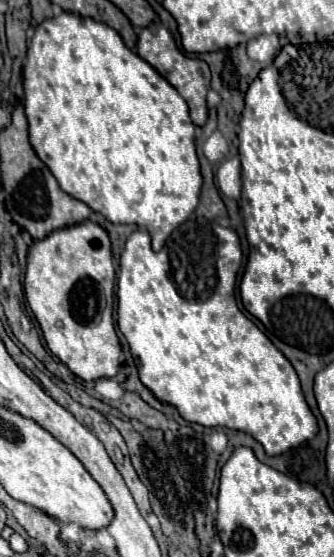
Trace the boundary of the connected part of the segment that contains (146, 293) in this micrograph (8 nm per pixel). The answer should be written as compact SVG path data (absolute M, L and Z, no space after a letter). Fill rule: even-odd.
M198 217L188 219L168 237L166 245L158 253L154 253L150 249L148 231L136 229L128 237L124 251L120 255L120 275L118 275L118 291L116 291L116 295L118 295L118 327L120 327L122 335L126 337L134 359L138 361L138 377L140 377L142 385L146 385L158 401L174 405L178 409L180 417L190 421L190 423L198 423L204 427L218 427L220 425L220 427L248 433L258 443L262 443L262 447L268 455L280 455L292 447L298 447L300 443L304 443L308 439L314 439L318 435L318 425L316 425L316 417L312 415L312 411L310 411L310 407L302 395L298 375L296 375L294 367L290 365L290 361L272 345L272 341L236 305L234 287L236 287L236 275L238 275L240 263L242 263L242 249L240 249L238 235L232 229L226 229L214 221L206 221L206 219L198 219Z

